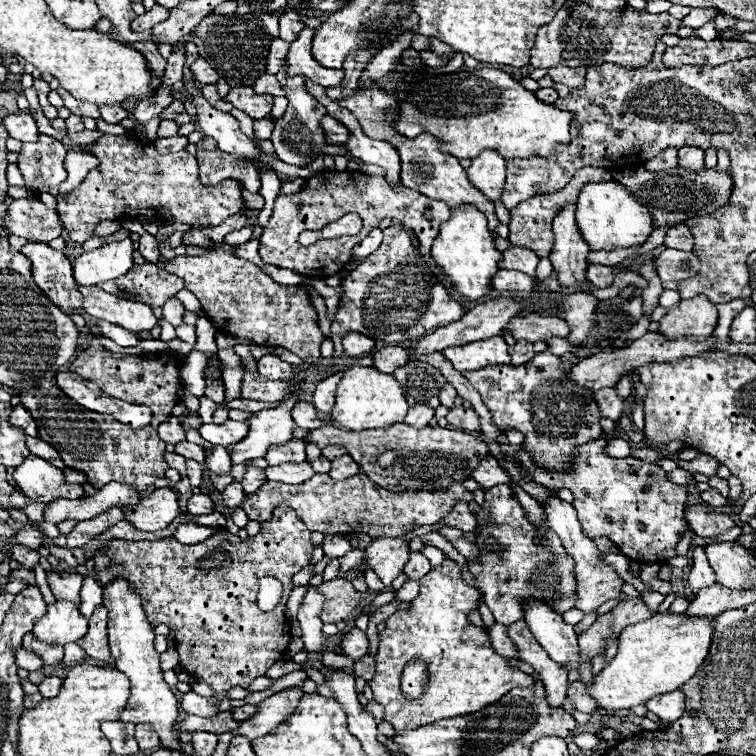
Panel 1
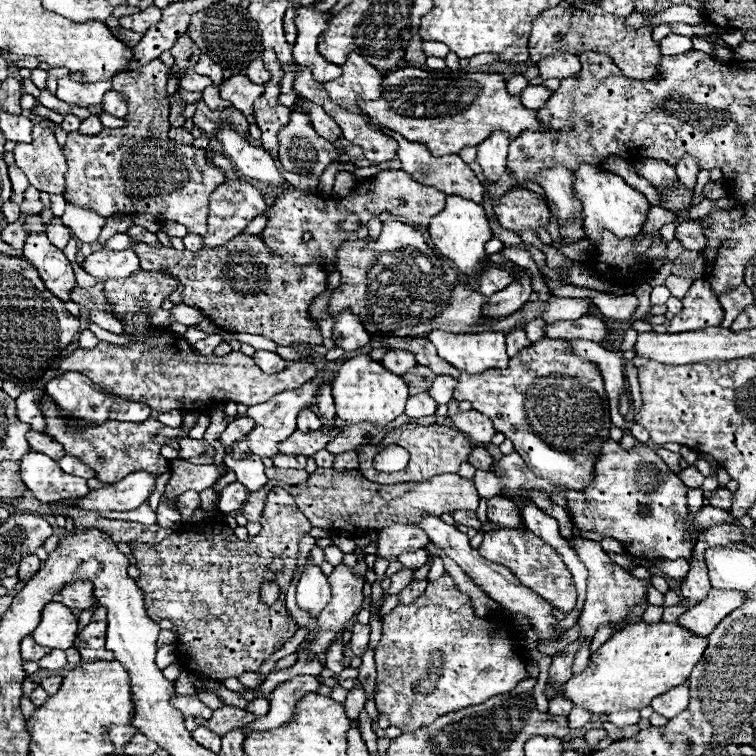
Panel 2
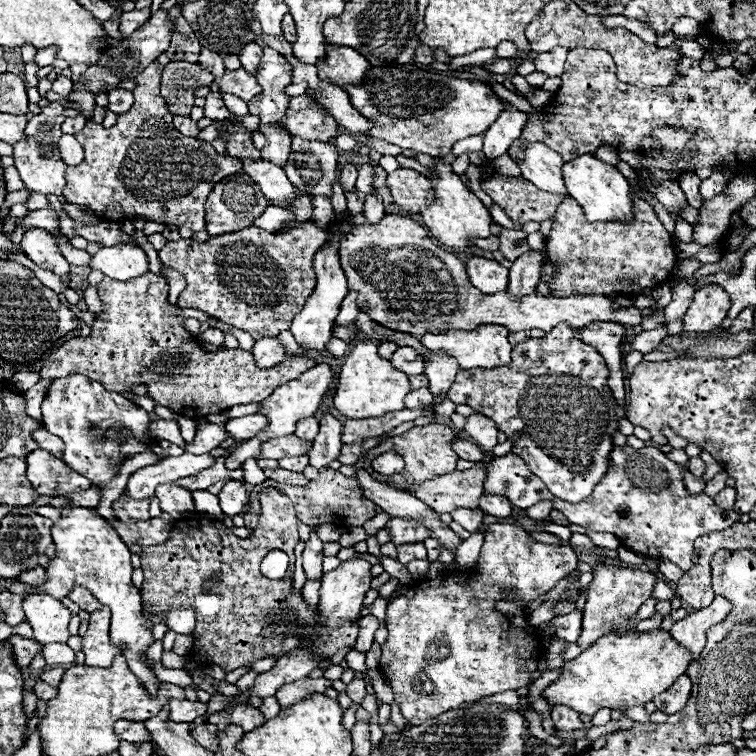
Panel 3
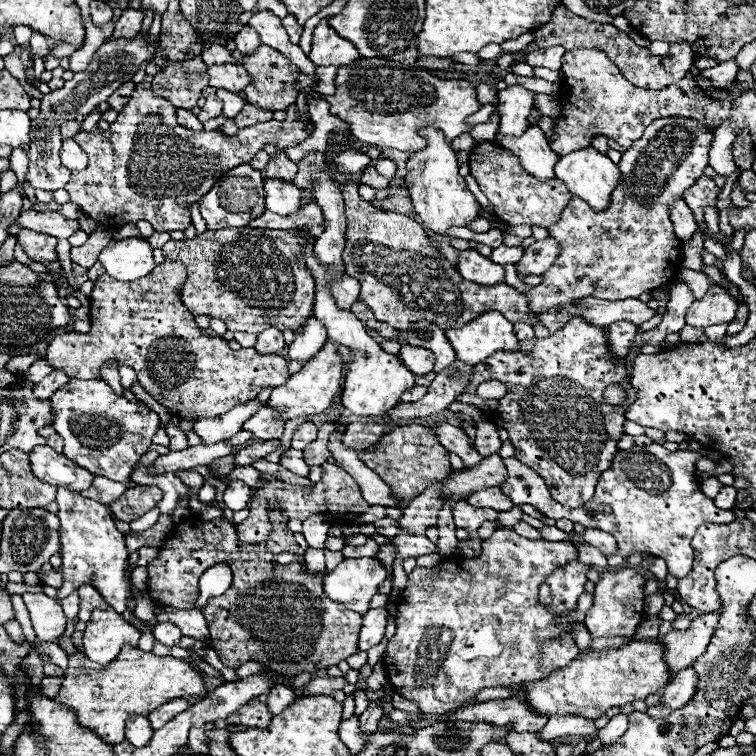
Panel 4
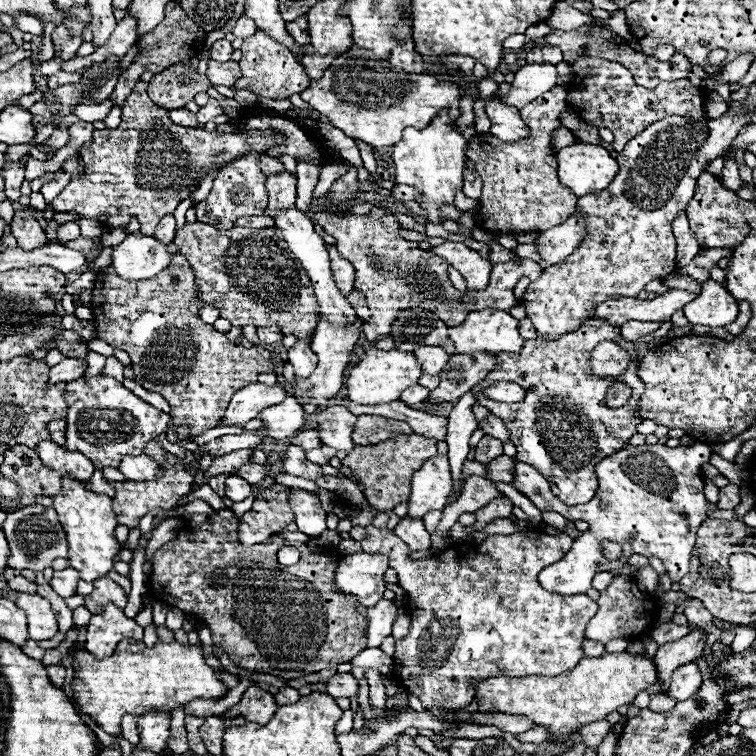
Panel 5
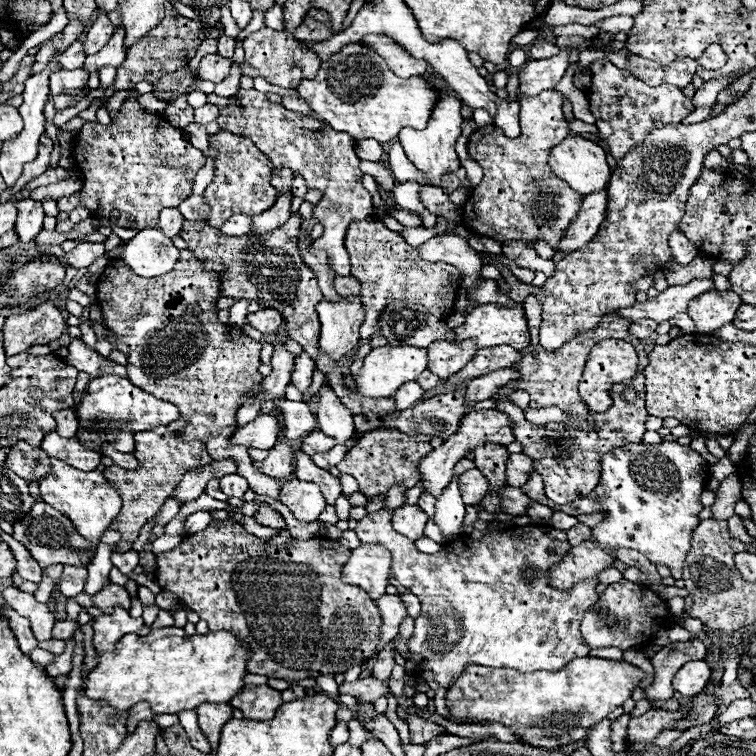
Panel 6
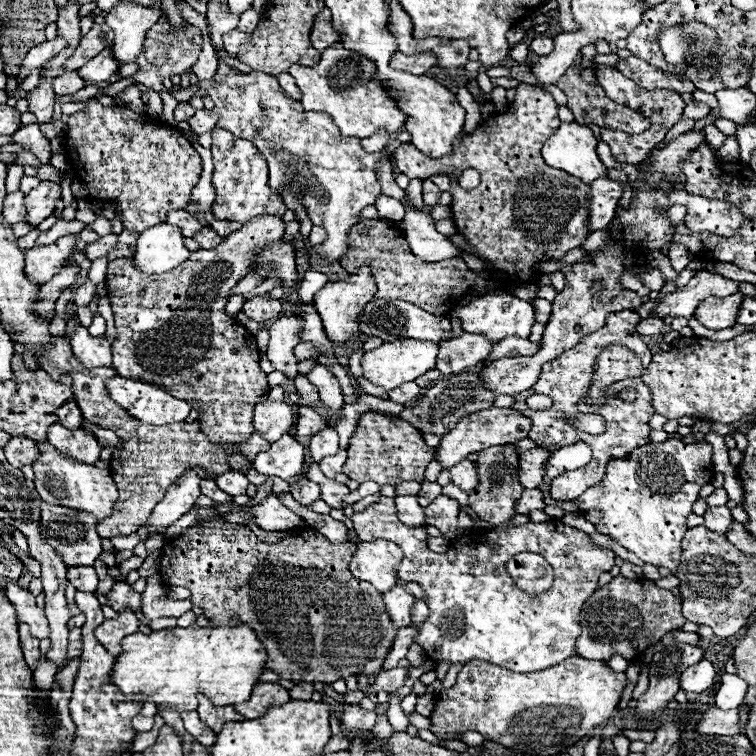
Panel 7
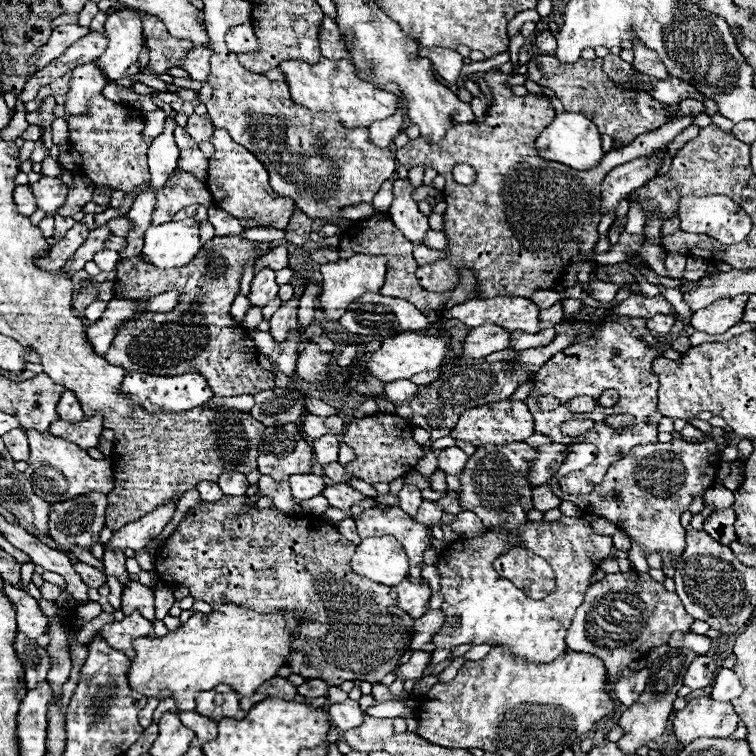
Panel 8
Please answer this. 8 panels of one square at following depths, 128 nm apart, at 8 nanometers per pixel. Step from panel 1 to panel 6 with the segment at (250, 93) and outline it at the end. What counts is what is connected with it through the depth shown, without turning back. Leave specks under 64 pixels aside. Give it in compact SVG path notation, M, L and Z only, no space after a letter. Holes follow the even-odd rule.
M208 54L202 58L200 62L200 76L202 80L210 80L214 84L222 82L228 74L230 74L230 66L232 66L234 60L228 60L228 58L222 58L222 56L216 56L216 54Z

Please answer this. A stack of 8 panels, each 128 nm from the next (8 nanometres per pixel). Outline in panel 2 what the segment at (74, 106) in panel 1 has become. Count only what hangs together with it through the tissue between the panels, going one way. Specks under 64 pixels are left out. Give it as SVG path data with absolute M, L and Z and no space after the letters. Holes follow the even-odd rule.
M64 76L58 80L58 90L56 90L56 96L60 100L64 100L66 104L72 104L72 106L80 106L80 108L90 108L94 104L100 104L102 102L102 96L106 94L106 90L110 90L112 84L110 80L108 82L98 82L98 84L88 84L88 86L82 86L80 82L74 82L72 78Z

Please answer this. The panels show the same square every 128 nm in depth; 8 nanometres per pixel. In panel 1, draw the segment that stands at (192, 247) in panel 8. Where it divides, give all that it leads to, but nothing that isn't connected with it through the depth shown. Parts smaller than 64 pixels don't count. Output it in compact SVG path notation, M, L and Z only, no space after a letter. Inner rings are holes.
M132 240L104 244L74 260L74 278L80 286L96 286L124 276L132 268Z

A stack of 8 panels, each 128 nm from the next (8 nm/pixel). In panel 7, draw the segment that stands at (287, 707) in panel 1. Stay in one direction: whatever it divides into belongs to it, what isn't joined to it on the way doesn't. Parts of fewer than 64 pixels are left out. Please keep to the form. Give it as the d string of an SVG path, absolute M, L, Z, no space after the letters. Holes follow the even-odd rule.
M392 668L392 670L382 670L376 678L372 678L370 682L370 690L372 694L376 696L378 692L394 692L398 690L404 680L406 680L406 674L408 674L410 668Z

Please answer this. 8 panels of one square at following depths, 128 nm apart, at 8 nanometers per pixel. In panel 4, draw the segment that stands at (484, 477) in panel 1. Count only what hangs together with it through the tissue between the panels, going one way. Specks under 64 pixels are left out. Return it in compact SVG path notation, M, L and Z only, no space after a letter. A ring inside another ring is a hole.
M432 424L432 428L436 430L438 442L442 442L442 446L448 452L454 452L462 458L464 468L470 468L470 466L474 466L482 460L482 456L478 454L478 450L470 442L470 438L462 430L458 430L456 426L452 426L452 424Z

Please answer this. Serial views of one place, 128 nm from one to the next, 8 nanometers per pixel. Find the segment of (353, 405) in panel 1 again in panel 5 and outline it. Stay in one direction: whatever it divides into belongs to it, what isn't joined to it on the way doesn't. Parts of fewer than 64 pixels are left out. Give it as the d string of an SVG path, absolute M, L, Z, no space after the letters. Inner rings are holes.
M290 206L290 208L282 210L282 212L278 212L278 214L274 216L274 220L276 220L276 228L282 230L284 240L288 242L290 250L296 254L296 258L300 260L300 264L304 266L304 270L308 272L308 276L310 276L310 280L312 280L312 288L314 288L314 292L316 292L316 300L318 300L318 306L320 306L320 310L318 310L320 318L326 318L332 326L348 326L348 324L352 324L354 320L358 320L356 310L348 304L346 296L342 296L342 294L338 292L334 280L332 280L332 270L330 270L330 258L328 258L326 244L324 244L322 238L314 232L312 220L310 220L304 212L300 212L296 206ZM366 346L364 356L360 362L350 370L346 388L348 388L348 400L360 406L378 406L388 404L400 398L400 394L418 384L418 378L422 376L422 370L418 368L418 362L412 352L400 352L400 350L378 350L376 346Z

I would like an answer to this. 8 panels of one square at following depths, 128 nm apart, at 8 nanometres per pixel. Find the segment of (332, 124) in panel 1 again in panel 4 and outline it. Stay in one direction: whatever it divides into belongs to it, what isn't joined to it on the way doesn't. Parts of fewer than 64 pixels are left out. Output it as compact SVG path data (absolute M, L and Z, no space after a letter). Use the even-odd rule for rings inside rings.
M146 74L144 82L138 84L130 96L130 104L122 108L116 122L110 124L110 130L94 128L90 132L78 132L74 140L82 146L82 150L88 154L88 168L80 172L72 172L70 184L66 184L66 192L70 194L70 200L82 208L82 212L104 226L120 226L126 222L138 222L146 220L154 226L156 232L172 232L172 230L186 230L192 224L190 208L194 202L200 202L206 192L232 168L246 164L254 158L258 150L262 150L264 144L274 144L278 148L292 148L302 144L312 132L314 122L308 120L308 130L304 122L300 120L298 106L290 106L286 110L286 118L280 120L268 120L258 122L256 126L242 128L236 136L224 136L220 132L194 132L188 128L182 128L176 124L176 108L170 106L168 100L162 100L160 96L154 96L152 88L152 76Z

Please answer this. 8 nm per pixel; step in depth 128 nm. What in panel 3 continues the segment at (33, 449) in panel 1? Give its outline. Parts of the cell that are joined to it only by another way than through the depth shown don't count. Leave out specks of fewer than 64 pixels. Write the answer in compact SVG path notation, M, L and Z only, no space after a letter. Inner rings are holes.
M40 428L38 432L34 432L32 438L38 442L38 446L40 446L42 450L48 450L50 454L54 454L54 456L58 456L58 458L62 456L62 452L64 452L64 442L62 442L58 436L46 432L46 428Z

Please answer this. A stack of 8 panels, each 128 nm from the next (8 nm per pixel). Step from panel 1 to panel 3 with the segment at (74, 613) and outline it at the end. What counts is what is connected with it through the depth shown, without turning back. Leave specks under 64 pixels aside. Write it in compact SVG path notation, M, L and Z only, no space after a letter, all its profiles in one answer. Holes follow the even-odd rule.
M32 594L22 602L22 608L26 612L26 622L32 626L34 638L40 644L68 642L70 610L62 602L50 594Z

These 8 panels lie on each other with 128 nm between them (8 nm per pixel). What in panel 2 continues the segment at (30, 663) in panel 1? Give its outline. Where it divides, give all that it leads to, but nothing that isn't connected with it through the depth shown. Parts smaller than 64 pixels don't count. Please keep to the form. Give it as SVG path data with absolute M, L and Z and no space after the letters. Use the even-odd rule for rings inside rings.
M52 650L48 662L38 662L38 666L46 670L62 670L66 666L66 654L62 650Z

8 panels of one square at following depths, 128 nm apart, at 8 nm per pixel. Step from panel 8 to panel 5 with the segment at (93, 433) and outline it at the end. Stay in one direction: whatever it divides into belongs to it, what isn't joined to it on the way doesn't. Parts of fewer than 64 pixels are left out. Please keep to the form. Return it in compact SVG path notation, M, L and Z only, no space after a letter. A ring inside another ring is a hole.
M44 440L42 444L38 444L36 454L40 456L42 464L50 470L56 470L60 476L72 476L78 482L88 482L92 472L96 470L94 464L90 464L90 460L86 460L86 456L82 456L80 452L68 452L64 446L54 444L52 440Z

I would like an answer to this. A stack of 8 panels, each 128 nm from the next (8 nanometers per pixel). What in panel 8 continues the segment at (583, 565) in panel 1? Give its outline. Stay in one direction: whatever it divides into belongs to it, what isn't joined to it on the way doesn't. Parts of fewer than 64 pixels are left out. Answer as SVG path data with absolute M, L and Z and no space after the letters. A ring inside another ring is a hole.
M618 572L608 574L602 582L588 588L568 630L566 646L572 652L600 658L608 670L608 684L614 684L622 668L642 658L650 648L666 644L672 632L690 632L692 622L676 592L664 590L664 586L654 582L648 574Z

